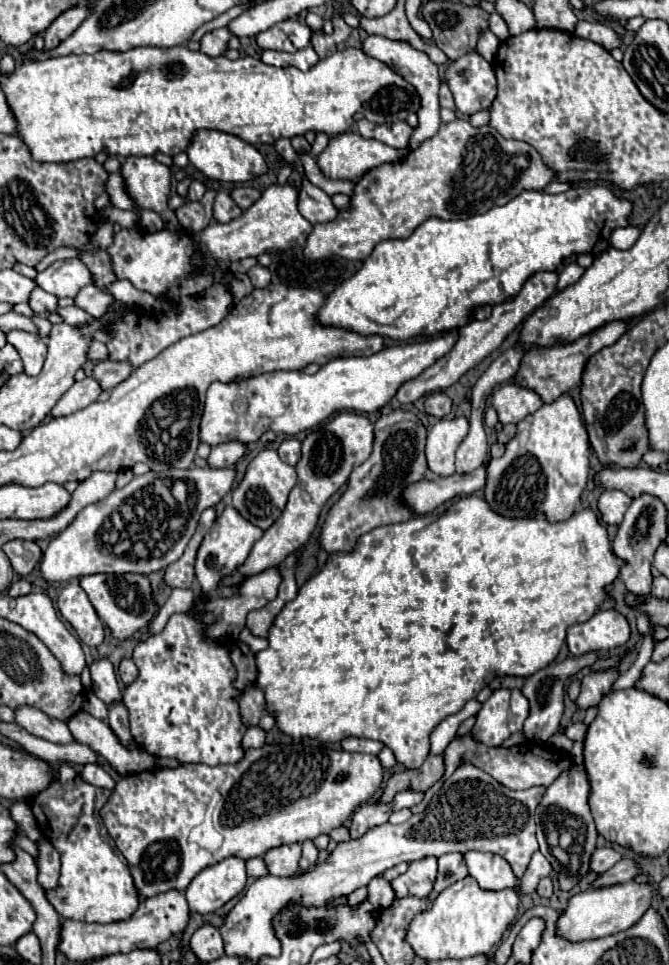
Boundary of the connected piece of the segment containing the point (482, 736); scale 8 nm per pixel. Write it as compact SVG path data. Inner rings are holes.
M499 689L495 691L477 713L475 727L471 731L475 741L481 741L483 745L497 747L505 739L513 735L513 731L521 731L523 721L529 713L529 705L519 689ZM515 697L515 713L511 713L511 703Z

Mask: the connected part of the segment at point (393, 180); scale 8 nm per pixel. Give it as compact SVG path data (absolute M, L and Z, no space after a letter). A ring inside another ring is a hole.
M455 119L451 123L443 123L437 135L415 149L407 161L385 163L365 173L363 179L355 185L355 195L351 197L353 209L341 211L339 217L331 223L315 225L305 245L305 257L321 259L339 255L351 261L363 261L379 241L409 237L429 217L465 219L477 213L485 213L495 205L509 203L523 189L545 189L551 181L555 181L555 177L557 173L549 169L549 165L543 165L541 155L537 149L533 149L533 145L525 141L505 139L491 125L473 127L467 119Z

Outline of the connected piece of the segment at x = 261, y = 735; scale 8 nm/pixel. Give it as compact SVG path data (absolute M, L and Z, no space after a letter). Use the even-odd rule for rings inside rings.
M255 725L255 727L249 727L247 729L247 733L245 733L245 737L243 737L243 747L261 747L261 745L265 745L265 731L259 727L259 725Z

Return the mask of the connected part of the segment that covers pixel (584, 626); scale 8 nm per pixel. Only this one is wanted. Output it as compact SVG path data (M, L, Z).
M609 609L599 611L593 619L585 623L571 625L567 629L567 645L573 655L585 655L591 651L613 651L623 647L629 641L629 623L627 619Z

